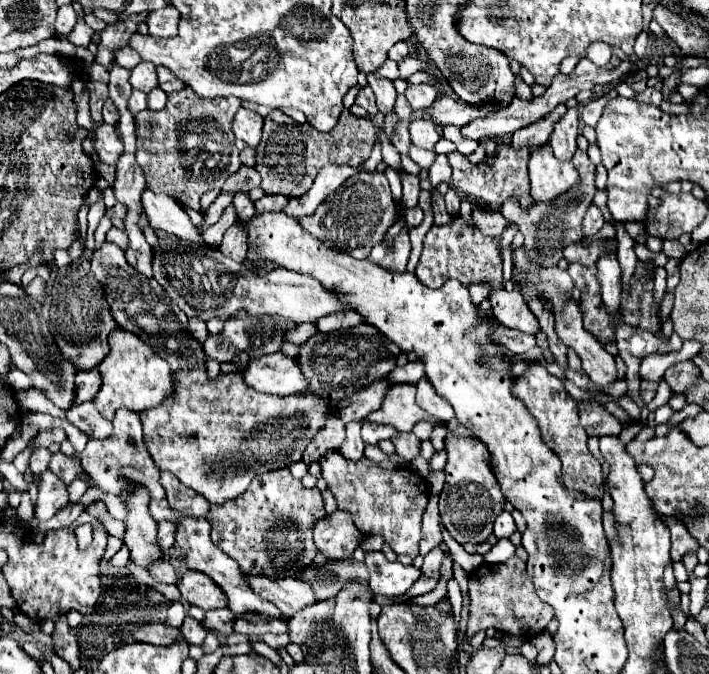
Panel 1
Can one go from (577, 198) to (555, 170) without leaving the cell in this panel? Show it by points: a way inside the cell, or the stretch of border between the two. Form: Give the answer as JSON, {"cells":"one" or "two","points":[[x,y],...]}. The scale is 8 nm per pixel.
{"cells":"two","points":[[537,202],[553,201],[561,194],[567,193],[581,183],[580,174],[571,162]]}

